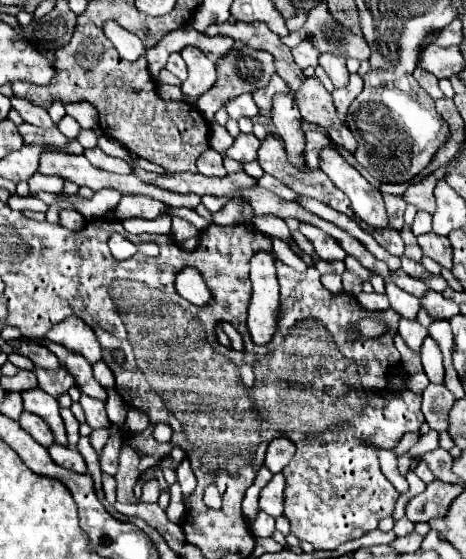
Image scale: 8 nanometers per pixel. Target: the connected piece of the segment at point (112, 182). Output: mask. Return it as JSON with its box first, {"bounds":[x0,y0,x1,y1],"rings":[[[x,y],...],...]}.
{"bounds":[39,150,201,208],"rings":[[[45,150],[41,154],[41,160],[39,160],[39,174],[45,174],[45,176],[61,176],[63,180],[71,180],[75,182],[77,186],[89,186],[91,190],[103,190],[103,188],[113,188],[113,190],[119,190],[121,194],[141,194],[141,196],[149,196],[153,200],[161,200],[169,206],[185,206],[185,208],[195,208],[201,198],[197,194],[173,194],[169,190],[163,190],[163,188],[157,188],[155,184],[145,184],[141,182],[137,176],[133,174],[127,174],[127,176],[121,176],[121,174],[111,174],[111,172],[105,172],[105,170],[99,170],[95,166],[91,166],[91,162],[85,158],[85,156],[75,156],[75,154],[65,154],[65,152],[49,152]]]}

